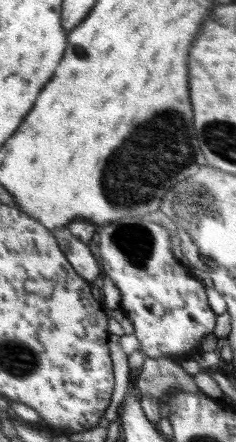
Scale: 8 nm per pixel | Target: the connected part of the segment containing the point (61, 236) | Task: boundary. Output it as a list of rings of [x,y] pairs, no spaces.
[[[58,229],[54,235],[58,235],[58,243],[62,243],[62,251],[70,255],[70,263],[74,263],[78,275],[84,275],[91,282],[102,275],[101,264],[82,241],[72,237],[66,229]]]

